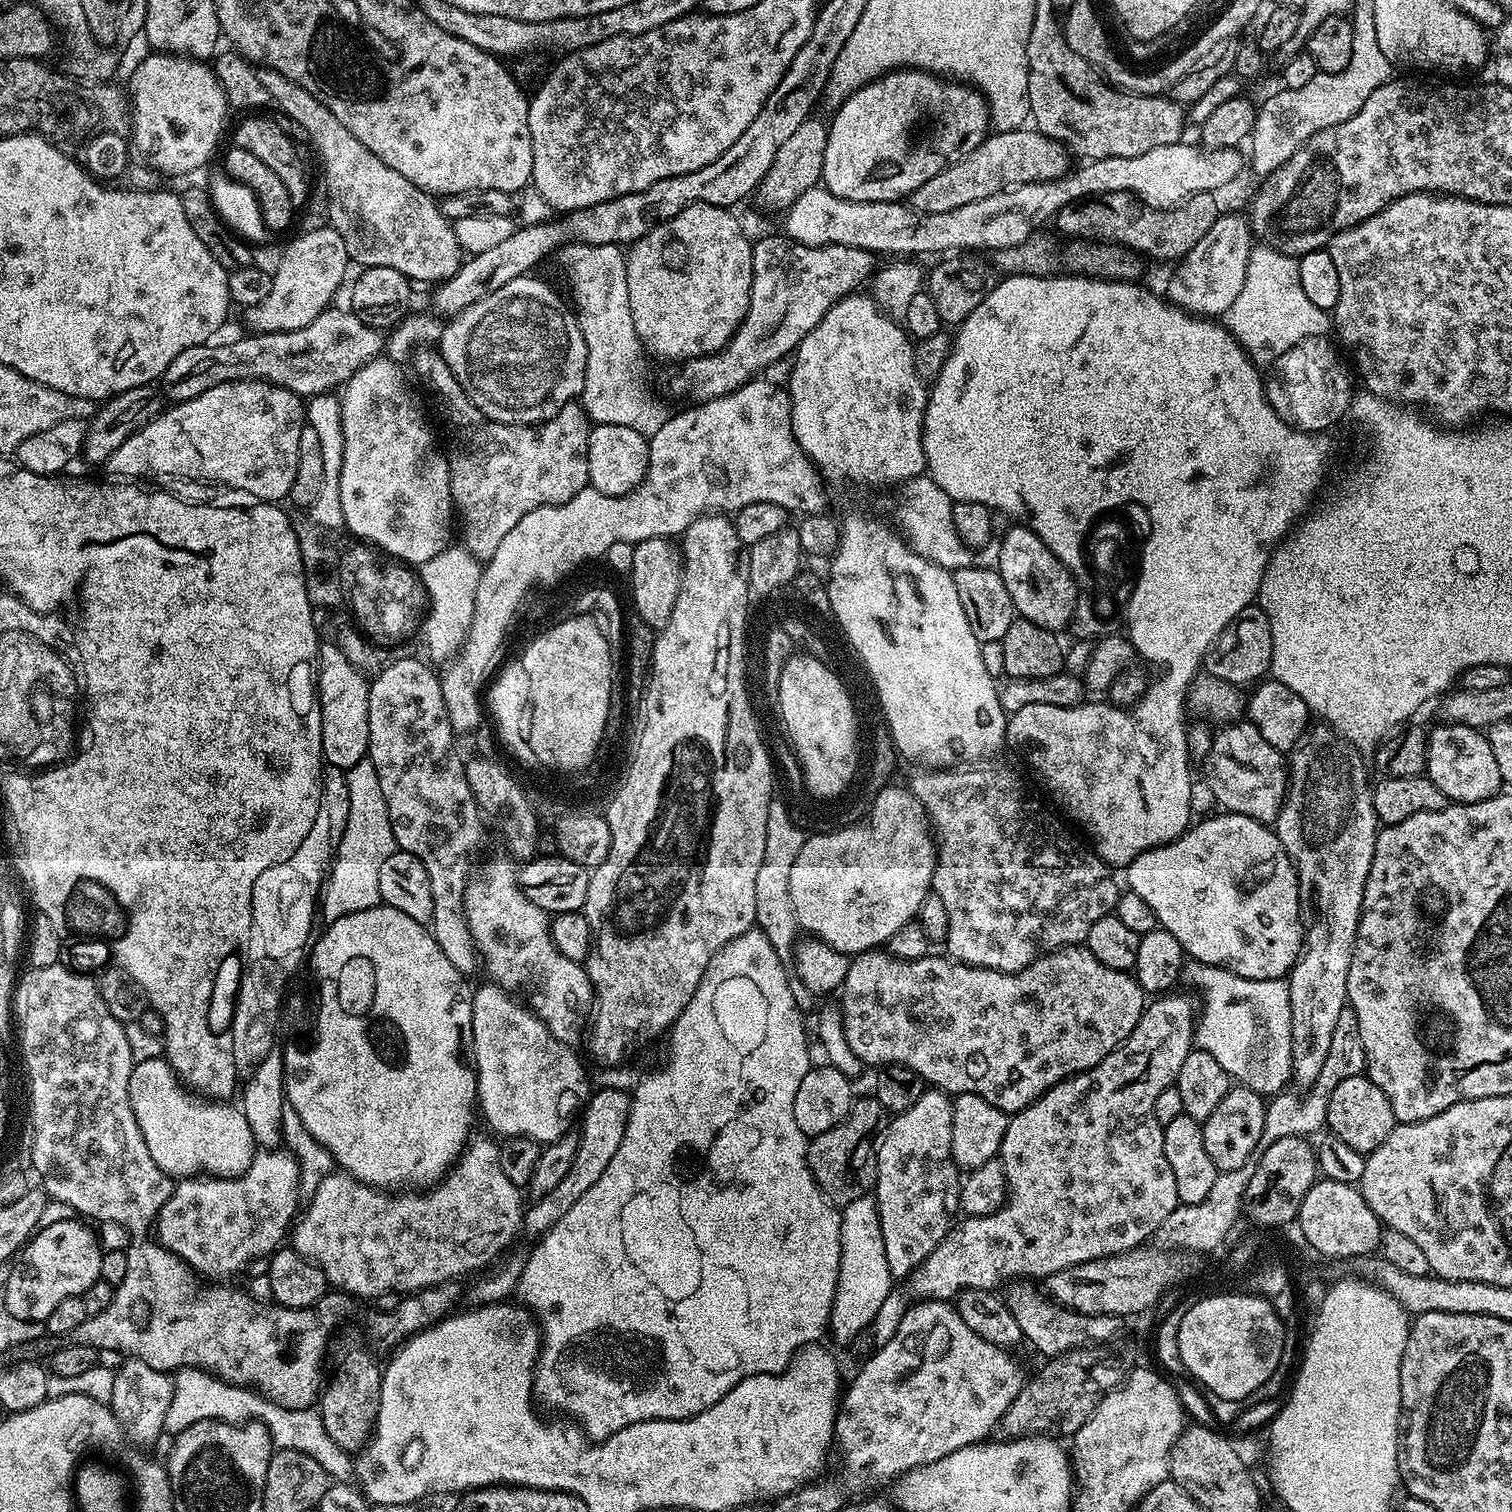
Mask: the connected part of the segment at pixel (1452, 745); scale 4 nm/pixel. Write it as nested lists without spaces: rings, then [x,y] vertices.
[[[1441,723],[1426,736],[1426,775],[1442,790],[1445,801],[1473,804],[1490,799],[1501,791],[1502,781],[1488,737],[1481,729]]]

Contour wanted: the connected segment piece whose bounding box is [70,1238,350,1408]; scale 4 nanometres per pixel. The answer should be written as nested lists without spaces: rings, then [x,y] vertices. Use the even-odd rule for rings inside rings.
[[[148,1238],[131,1241],[126,1251],[126,1278],[115,1285],[110,1306],[77,1326],[70,1337],[71,1343],[90,1345],[101,1353],[125,1352],[125,1357],[141,1360],[146,1366],[169,1374],[181,1368],[202,1368],[229,1384],[255,1386],[267,1400],[284,1408],[310,1408],[317,1403],[326,1383],[324,1351],[328,1339],[348,1312],[350,1300],[343,1291],[329,1291],[312,1308],[267,1308],[267,1303],[240,1288],[208,1288],[196,1296],[192,1269],[155,1239],[144,1239]]]

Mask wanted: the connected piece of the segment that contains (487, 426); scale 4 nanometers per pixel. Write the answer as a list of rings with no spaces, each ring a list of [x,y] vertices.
[[[417,351],[411,357],[411,364],[417,378],[432,391],[449,434],[460,443],[446,448],[448,469],[452,475],[452,502],[458,513],[459,527],[460,524],[464,527],[463,547],[467,548],[477,560],[487,562],[494,554],[494,550],[498,550],[502,538],[506,538],[506,534],[510,534],[510,530],[514,530],[514,526],[518,526],[518,522],[522,522],[522,518],[526,518],[530,510],[538,510],[547,504],[561,504],[589,487],[590,421],[579,403],[570,402],[565,408],[560,409],[560,413],[554,418],[545,420],[543,424],[503,424],[486,418],[477,410],[474,402],[470,402],[470,398],[464,393],[464,387],[460,385],[450,366],[446,366],[439,351]]]

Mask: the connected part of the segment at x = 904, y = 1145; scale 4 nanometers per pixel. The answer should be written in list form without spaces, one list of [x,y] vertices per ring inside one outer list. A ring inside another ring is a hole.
[[[935,1086],[929,1087],[922,1094],[922,1098],[918,1098],[918,1102],[910,1106],[910,1110],[895,1113],[884,1132],[884,1137],[883,1132],[879,1137],[881,1140],[880,1149],[876,1152],[876,1168],[880,1171],[880,1181],[876,1184],[874,1199],[876,1208],[880,1211],[882,1242],[893,1277],[911,1277],[924,1263],[925,1258],[952,1231],[952,1215],[961,1207],[962,1172],[952,1158],[953,1103],[953,1097],[949,1093]]]

